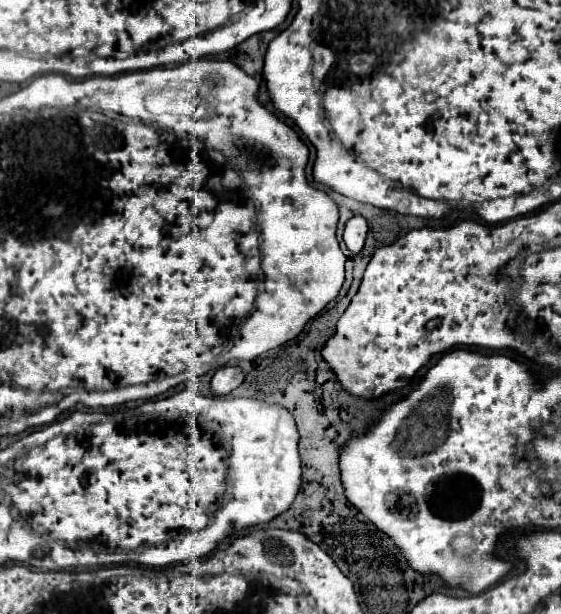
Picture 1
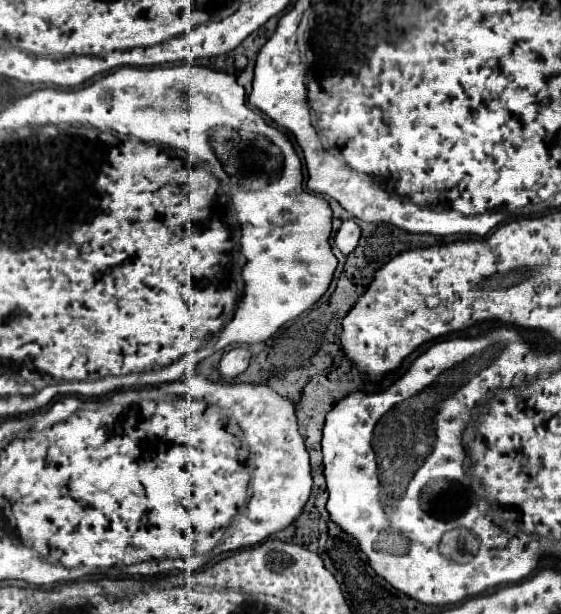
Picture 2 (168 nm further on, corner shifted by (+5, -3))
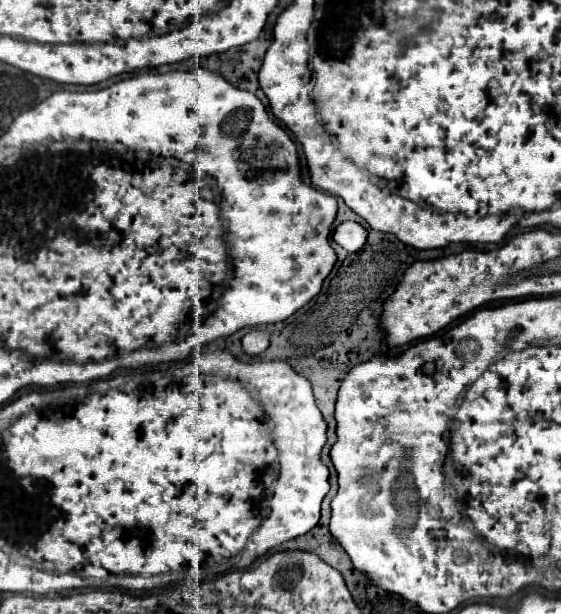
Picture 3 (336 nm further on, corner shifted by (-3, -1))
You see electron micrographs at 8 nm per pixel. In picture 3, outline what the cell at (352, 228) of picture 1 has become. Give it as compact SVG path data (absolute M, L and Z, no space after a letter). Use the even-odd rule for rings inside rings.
M344 222L334 230L334 242L338 242L348 252L356 252L366 242L366 228L358 222Z

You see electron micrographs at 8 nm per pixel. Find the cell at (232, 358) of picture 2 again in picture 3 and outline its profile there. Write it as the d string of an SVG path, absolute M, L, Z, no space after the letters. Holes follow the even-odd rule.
M252 330L242 338L242 350L248 356L260 356L268 348L268 334L260 330Z

